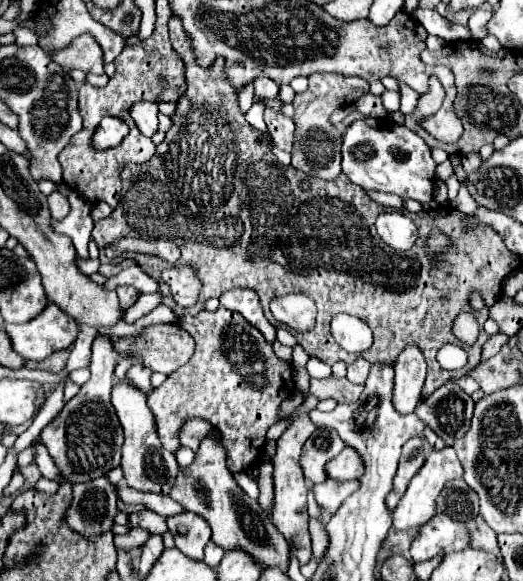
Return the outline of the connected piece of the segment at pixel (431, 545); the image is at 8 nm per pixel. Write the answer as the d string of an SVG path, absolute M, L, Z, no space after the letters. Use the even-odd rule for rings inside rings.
M436 514L430 522L420 528L418 536L412 542L410 554L414 562L424 562L436 556L440 550L454 552L466 546L470 546L466 526L448 518L446 514Z

